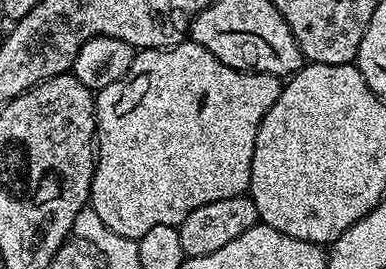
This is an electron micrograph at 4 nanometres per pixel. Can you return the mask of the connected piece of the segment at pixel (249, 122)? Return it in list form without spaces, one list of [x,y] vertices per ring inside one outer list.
[[[185,41],[176,47],[145,47],[136,51],[134,61],[126,73],[114,85],[106,85],[106,89],[95,92],[96,101],[96,130],[98,132],[98,158],[96,172],[92,178],[92,197],[90,205],[98,217],[102,217],[106,229],[114,229],[122,237],[139,239],[154,229],[154,225],[170,225],[175,227],[187,215],[194,213],[198,205],[210,205],[210,201],[222,201],[222,197],[234,197],[245,194],[250,185],[250,173],[254,161],[254,141],[258,137],[258,129],[262,125],[262,117],[270,113],[270,105],[278,101],[282,83],[277,76],[263,75],[261,71],[239,71],[214,57],[202,45]]]

